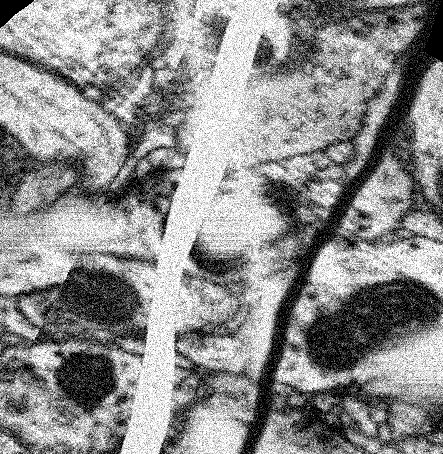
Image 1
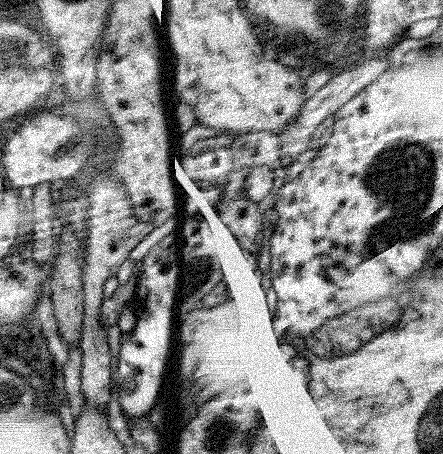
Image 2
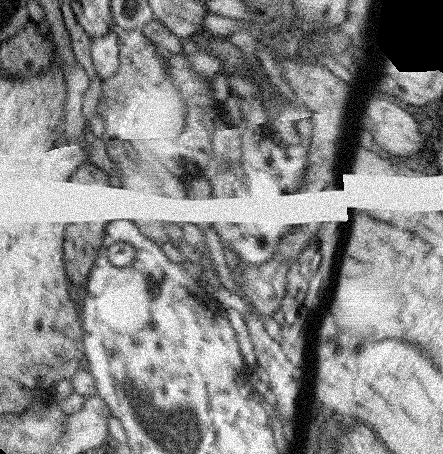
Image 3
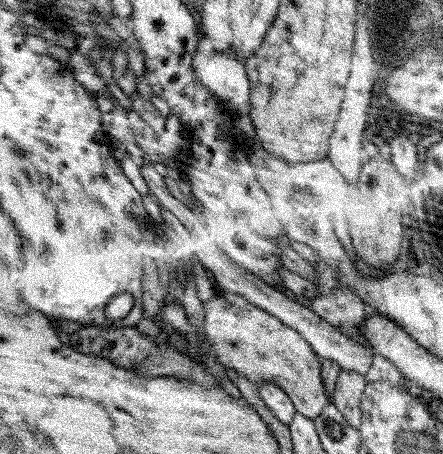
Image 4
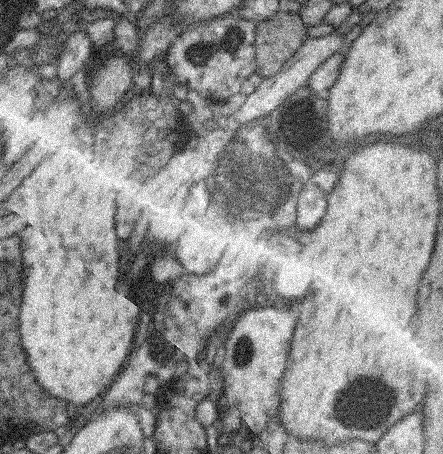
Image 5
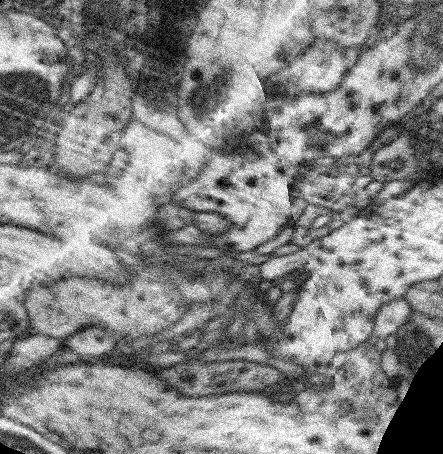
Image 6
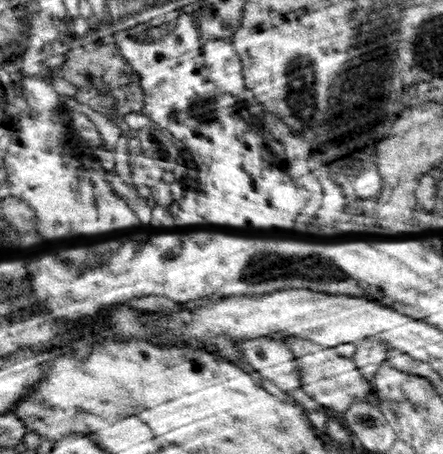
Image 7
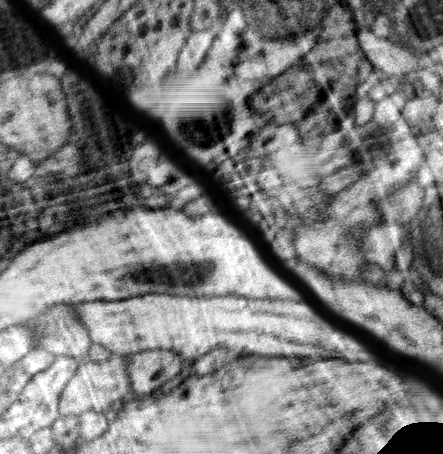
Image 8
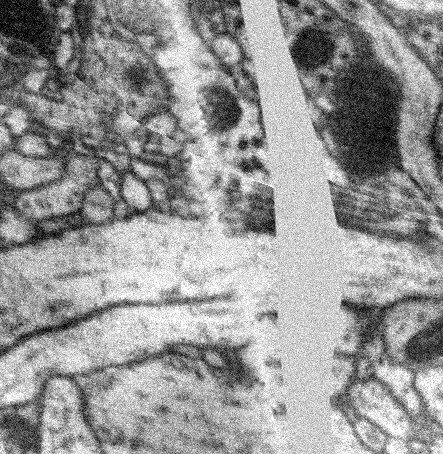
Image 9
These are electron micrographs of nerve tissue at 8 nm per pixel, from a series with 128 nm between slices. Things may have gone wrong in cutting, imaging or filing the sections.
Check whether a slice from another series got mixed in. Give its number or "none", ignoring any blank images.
5

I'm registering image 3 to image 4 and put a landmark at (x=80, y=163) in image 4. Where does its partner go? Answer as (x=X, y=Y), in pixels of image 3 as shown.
(x=211, y=386)

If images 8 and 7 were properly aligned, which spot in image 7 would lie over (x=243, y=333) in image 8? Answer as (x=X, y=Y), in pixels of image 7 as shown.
(x=200, y=328)

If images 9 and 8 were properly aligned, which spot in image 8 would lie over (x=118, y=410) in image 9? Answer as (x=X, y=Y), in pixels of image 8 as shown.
(x=305, y=411)

